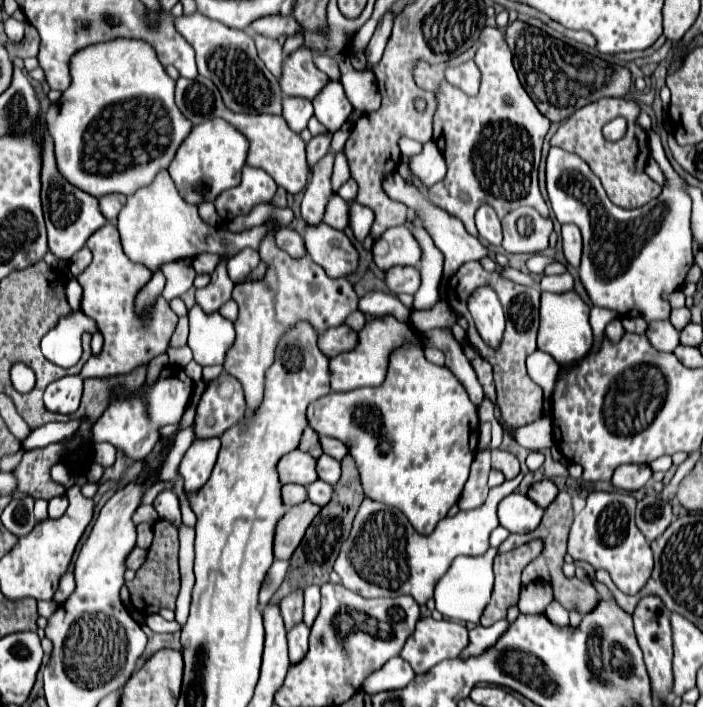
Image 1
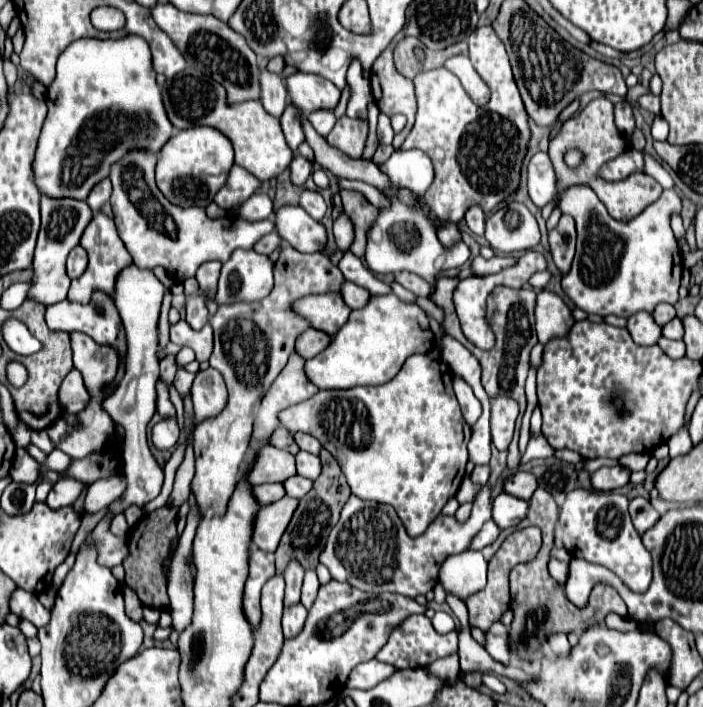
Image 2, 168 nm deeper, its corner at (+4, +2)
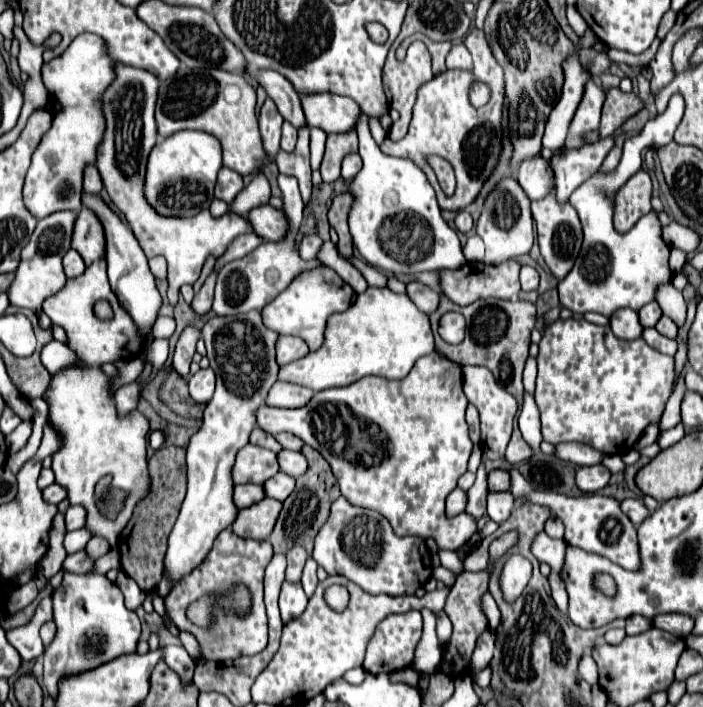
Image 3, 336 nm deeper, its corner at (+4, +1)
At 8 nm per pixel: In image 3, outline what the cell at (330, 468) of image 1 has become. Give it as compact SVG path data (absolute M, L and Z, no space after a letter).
M280 451L276 457L280 471L290 477L300 477L306 471L306 459L300 451Z

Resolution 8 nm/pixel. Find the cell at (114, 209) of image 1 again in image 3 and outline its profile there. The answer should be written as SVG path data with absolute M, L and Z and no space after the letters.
M86 165L84 167L84 191L88 191L88 193L100 193L100 189L102 189L100 173L96 171L94 165Z

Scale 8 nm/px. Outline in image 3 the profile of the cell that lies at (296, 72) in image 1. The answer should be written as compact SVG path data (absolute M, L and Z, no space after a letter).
M312 95L312 99L302 99L302 109L308 127L318 127L328 135L356 129L362 113L358 103L340 99L340 95Z

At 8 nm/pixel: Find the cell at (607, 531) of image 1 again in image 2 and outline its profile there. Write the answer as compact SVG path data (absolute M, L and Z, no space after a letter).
M572 490L560 508L560 528L564 528L564 548L576 556L594 564L602 564L612 570L630 590L642 594L652 580L652 560L644 548L638 532L632 526L628 514L628 498L618 492L598 490Z

